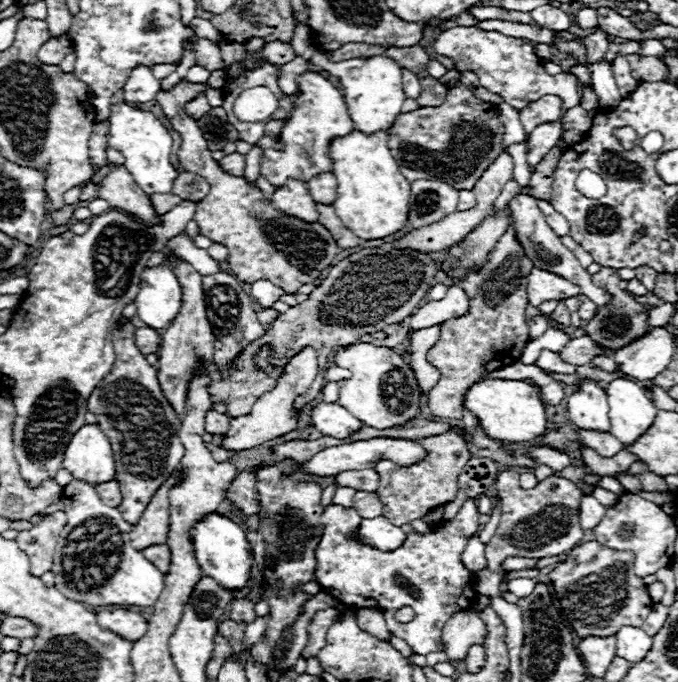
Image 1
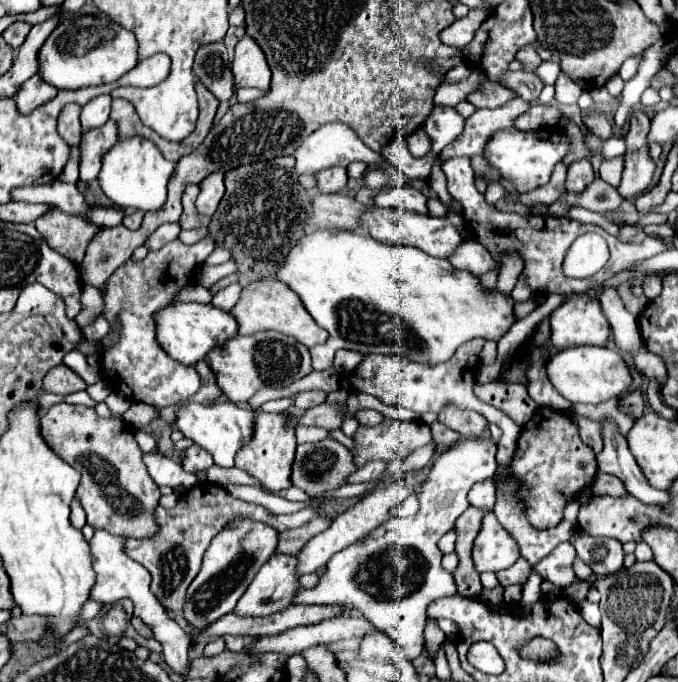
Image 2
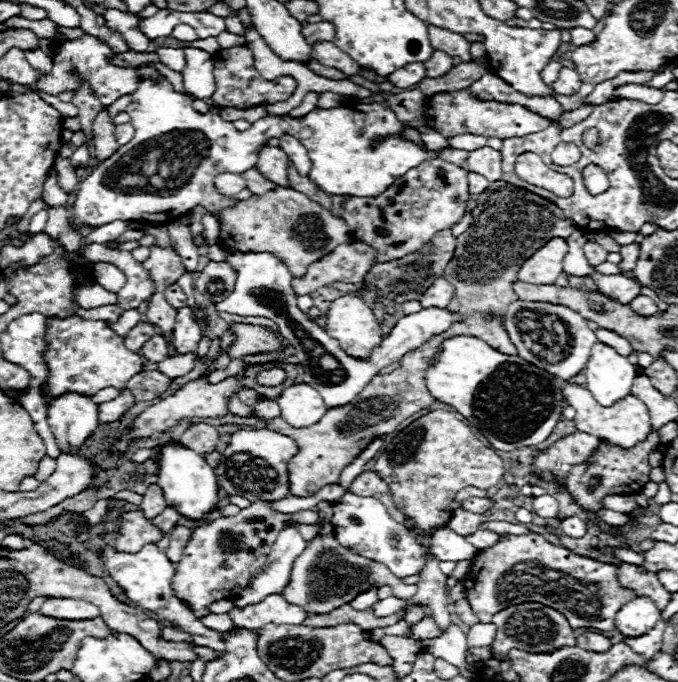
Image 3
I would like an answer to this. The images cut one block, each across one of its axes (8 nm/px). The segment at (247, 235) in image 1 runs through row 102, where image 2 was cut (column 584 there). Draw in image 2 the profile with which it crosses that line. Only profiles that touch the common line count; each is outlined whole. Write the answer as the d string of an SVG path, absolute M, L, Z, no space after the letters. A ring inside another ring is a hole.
M580 160L574 162L568 168L568 178L566 178L566 190L568 192L582 192L592 180L596 178L590 160Z

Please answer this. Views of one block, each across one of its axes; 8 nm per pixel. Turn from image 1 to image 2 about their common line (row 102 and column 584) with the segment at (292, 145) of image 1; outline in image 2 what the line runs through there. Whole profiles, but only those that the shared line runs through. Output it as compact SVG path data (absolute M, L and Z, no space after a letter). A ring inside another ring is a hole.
M588 294L568 296L550 316L552 344L556 350L574 346L606 346L610 326L600 302Z

